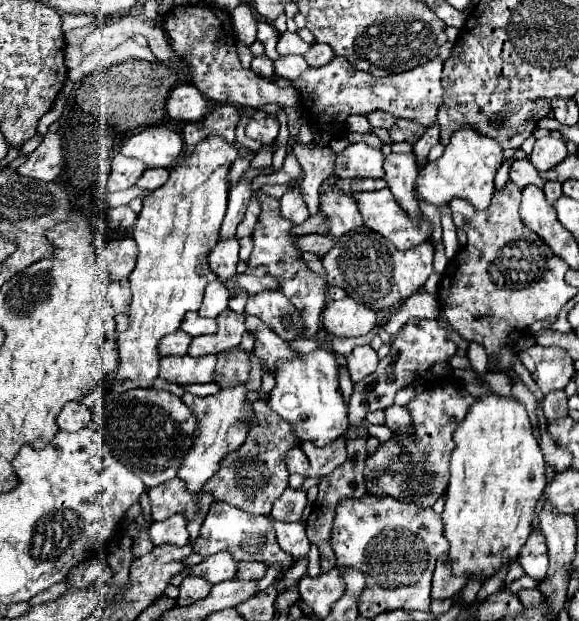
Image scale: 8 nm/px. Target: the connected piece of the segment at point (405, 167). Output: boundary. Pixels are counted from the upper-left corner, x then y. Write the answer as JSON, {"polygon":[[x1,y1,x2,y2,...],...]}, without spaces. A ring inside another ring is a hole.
{"polygon":[[387,154,385,158,385,182,397,200,397,204,419,224,423,220,423,212,419,208,419,202,415,200,413,188,415,178,419,174,419,168,415,164,413,154]]}

